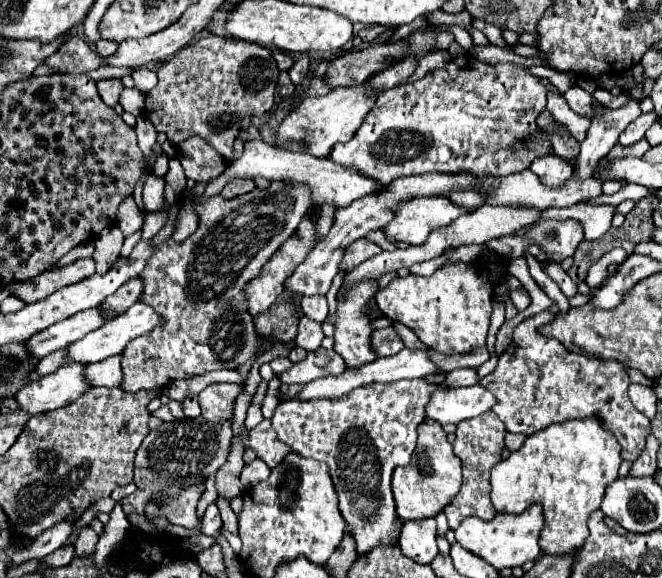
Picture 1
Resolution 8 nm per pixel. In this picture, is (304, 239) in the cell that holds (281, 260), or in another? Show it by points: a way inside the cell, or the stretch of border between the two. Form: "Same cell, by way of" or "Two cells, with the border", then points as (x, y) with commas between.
Same cell, by way of (290, 250)

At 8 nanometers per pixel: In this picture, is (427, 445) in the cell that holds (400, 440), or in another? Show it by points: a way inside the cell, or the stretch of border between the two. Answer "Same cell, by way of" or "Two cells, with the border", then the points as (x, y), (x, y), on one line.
Two cells, with the border (401, 521), (396, 513), (396, 504), (391, 486), (393, 472), (396, 470), (396, 467), (409, 463), (417, 445), (417, 428), (427, 418)

